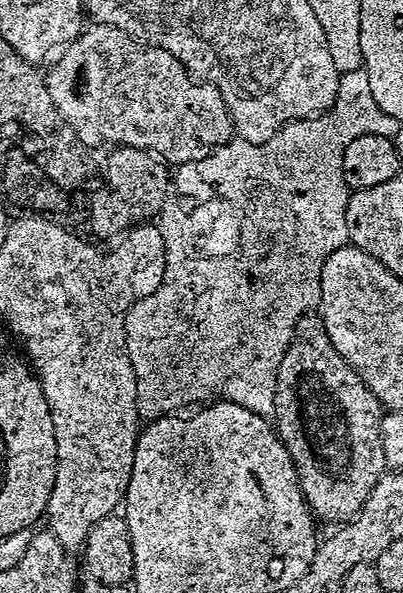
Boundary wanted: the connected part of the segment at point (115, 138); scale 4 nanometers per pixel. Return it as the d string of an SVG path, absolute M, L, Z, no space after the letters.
M94 22L82 30L81 36L68 48L68 51L69 56L66 59L59 60L50 71L47 71L45 84L51 93L51 101L55 101L59 113L63 113L65 120L75 129L79 141L83 141L86 147L96 149L96 147L103 146L104 143L109 143L108 146L110 148L134 147L140 151L148 151L160 157L166 164L176 165L187 161L199 161L199 157L207 157L216 147L221 147L224 143L234 138L233 118L229 115L229 110L219 93L219 89L215 89L210 83L200 82L190 75L185 70L185 66L175 56L167 53L167 49L148 46L132 39L127 33L123 33L123 29L115 29L106 23Z

